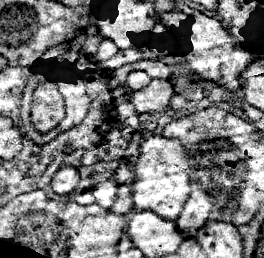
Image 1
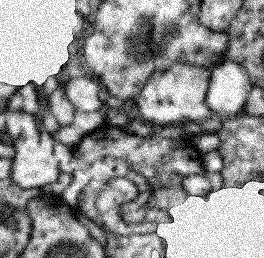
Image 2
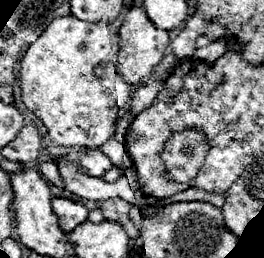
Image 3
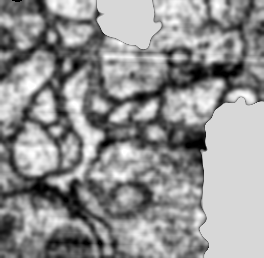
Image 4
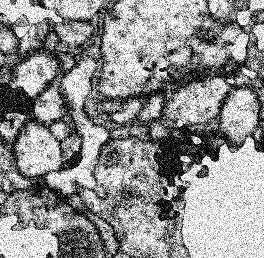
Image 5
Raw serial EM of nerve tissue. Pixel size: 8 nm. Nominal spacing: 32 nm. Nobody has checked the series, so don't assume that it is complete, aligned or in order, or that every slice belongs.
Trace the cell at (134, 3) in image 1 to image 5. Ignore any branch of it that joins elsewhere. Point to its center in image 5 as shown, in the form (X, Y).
(38, 151)

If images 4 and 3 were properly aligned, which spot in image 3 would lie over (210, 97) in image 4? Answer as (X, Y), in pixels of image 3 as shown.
(144, 28)

